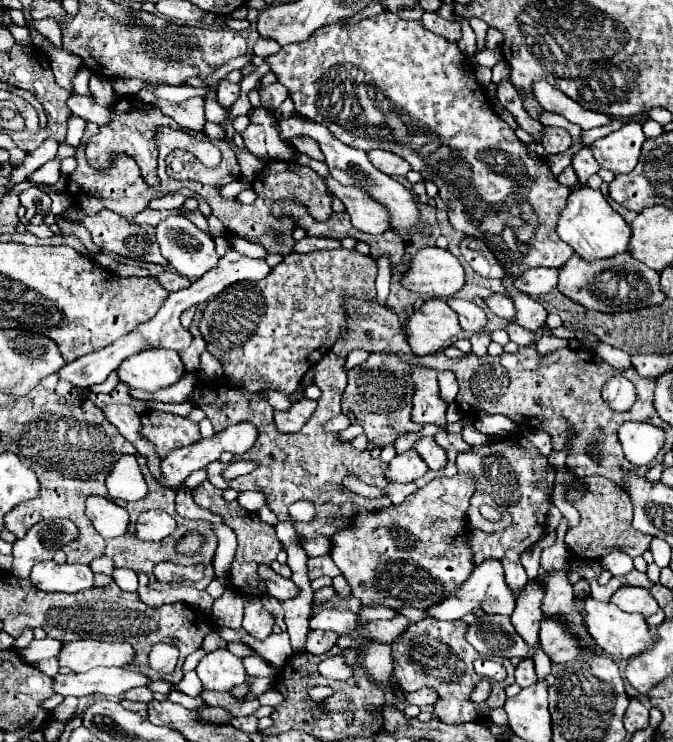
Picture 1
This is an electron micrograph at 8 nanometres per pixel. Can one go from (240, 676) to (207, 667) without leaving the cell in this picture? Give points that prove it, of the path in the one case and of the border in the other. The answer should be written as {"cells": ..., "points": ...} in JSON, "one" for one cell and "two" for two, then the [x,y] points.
{"cells":"one","points":[[220,671]]}

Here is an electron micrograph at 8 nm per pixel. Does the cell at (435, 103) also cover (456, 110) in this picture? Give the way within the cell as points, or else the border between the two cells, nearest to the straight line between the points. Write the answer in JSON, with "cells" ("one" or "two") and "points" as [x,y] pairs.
{"cells":"one","points":[[444,114]]}

